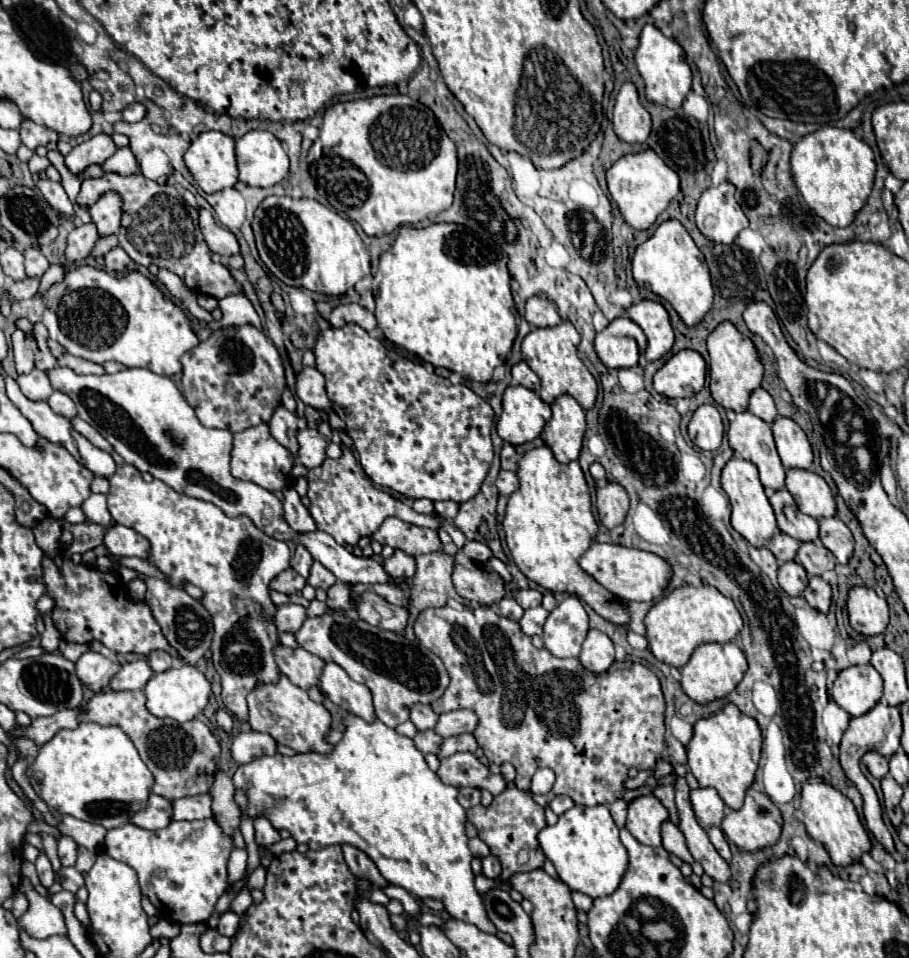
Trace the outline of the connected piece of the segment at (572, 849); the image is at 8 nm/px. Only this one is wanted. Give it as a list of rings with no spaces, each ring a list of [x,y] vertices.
[[[573,805],[567,813],[559,815],[555,825],[545,827],[537,835],[537,841],[545,857],[555,865],[559,879],[569,889],[581,891],[591,899],[611,895],[627,869],[627,851],[619,841],[619,829],[607,805]]]

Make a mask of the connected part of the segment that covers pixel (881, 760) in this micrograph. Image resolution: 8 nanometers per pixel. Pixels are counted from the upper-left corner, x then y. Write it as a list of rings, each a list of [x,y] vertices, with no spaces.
[[[875,751],[865,753],[865,755],[863,755],[863,763],[867,765],[869,773],[871,773],[875,779],[883,779],[883,777],[887,775],[887,771],[889,771],[889,763],[887,763],[887,759],[885,759],[883,755],[875,753]]]

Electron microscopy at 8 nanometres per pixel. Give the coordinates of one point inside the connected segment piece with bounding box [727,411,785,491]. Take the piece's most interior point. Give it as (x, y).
(749, 436)

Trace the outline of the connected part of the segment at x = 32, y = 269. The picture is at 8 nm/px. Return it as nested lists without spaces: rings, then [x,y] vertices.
[[[39,249],[25,251],[25,271],[29,277],[41,277],[49,269],[49,261]]]

